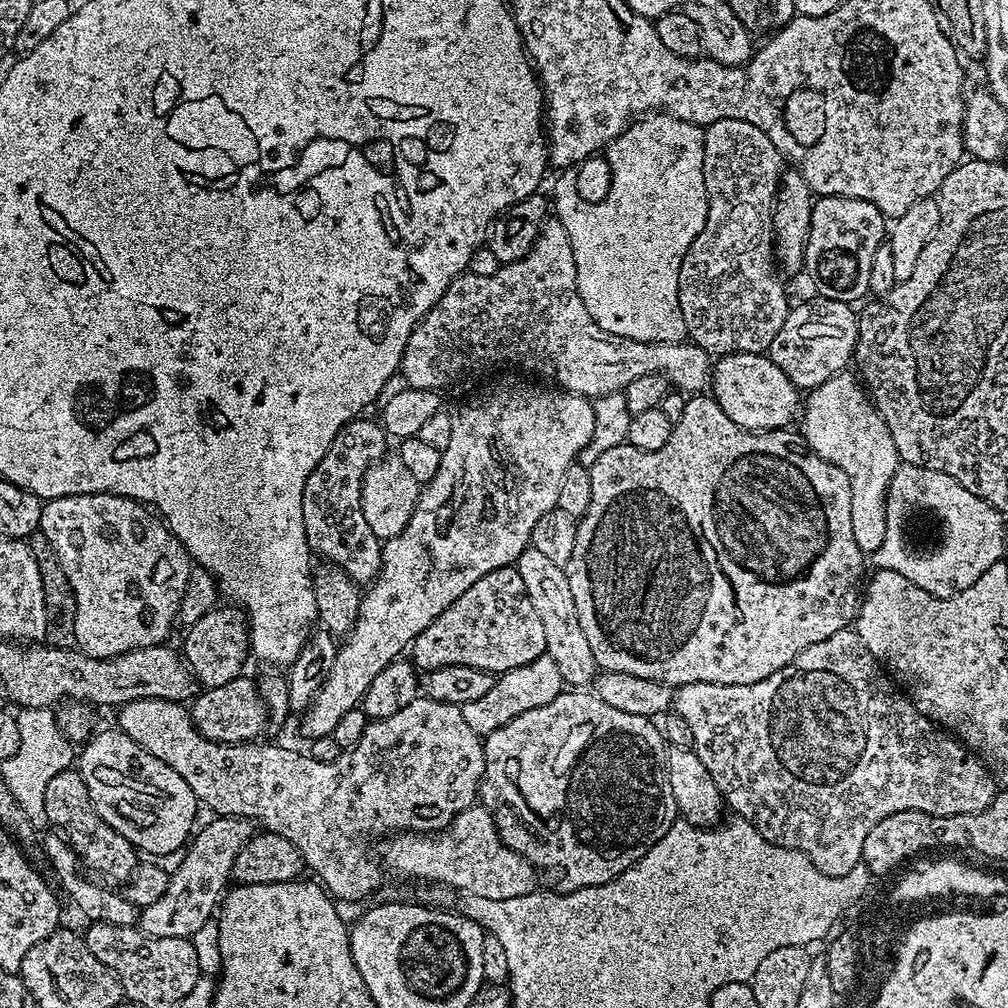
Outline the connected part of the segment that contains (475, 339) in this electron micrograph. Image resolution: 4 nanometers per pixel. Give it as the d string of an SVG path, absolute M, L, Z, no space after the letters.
M549 218L545 220L542 230L534 242L534 246L524 258L518 258L516 262L510 262L509 264L502 264L500 265L500 269L494 274L486 274L485 276L482 274L474 274L466 270L461 276L456 276L454 282L450 282L450 286L442 294L440 301L417 322L416 328L410 334L410 338L404 347L404 353L400 359L398 372L401 377L404 375L403 383L409 388L444 390L447 384L454 383L463 372L468 372L471 368L484 368L487 364L492 368L521 368L524 372L533 372L534 375L541 376L541 378L536 377L541 381L553 380L553 382L556 383L553 385L559 386L565 392L577 392L579 396L597 398L596 396L608 396L611 392L616 392L616 394L623 393L624 388L630 386L630 382L634 382L634 378L655 376L657 374L662 374L673 389L679 390L685 394L700 394L709 387L712 379L713 363L713 357L709 356L706 350L702 350L697 344L691 342L643 344L637 340L627 340L626 338L615 336L606 330L602 330L602 326L598 326L598 322L594 322L594 318L590 318L590 310L586 310L586 306L582 302L582 298L576 289L574 250L570 246L570 238L568 237L566 226L562 226L562 222L559 218Z

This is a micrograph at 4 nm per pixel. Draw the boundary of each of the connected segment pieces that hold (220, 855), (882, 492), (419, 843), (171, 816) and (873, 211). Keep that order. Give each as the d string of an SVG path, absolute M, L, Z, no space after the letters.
M221 816L212 818L199 832L200 829L191 837L185 860L169 875L166 892L156 902L150 902L140 909L138 927L147 936L191 938L196 930L213 919L222 893L232 880L232 867L238 858L238 850L242 850L242 846L246 846L253 836L254 824L239 816Z
M845 370L834 374L834 378L807 393L798 428L811 451L838 466L838 470L850 478L850 518L854 526L854 542L858 542L858 550L874 554L882 542L886 542L888 487L902 461L882 414L872 403L863 383L850 373Z
M480 807L462 810L448 823L447 828L438 832L421 834L409 830L389 835L383 863L388 863L400 876L437 880L440 883L437 885L447 886L457 893L491 900L518 898L522 894L537 891L537 869L533 861L527 855L519 856L514 849L507 848L500 841L495 818Z
M99 732L78 752L78 770L86 782L94 810L106 823L114 826L122 838L149 857L184 848L193 835L192 823L198 809L197 798L190 786L186 786L166 762L158 762L154 754L142 750L142 746L125 732Z
M821 196L813 203L810 218L810 234L804 251L803 271L808 272L812 284L816 287L815 295L825 300L837 300L852 304L863 301L869 295L870 266L874 263L874 250L886 240L886 217L883 212L865 200L846 198L845 196Z

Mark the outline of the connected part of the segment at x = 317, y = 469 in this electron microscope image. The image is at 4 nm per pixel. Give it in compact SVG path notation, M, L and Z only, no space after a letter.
M357 418L346 422L342 430L330 442L330 450L322 454L322 462L314 466L310 478L306 478L306 486L302 490L302 522L306 530L308 546L317 557L323 558L329 564L335 564L336 567L348 575L352 583L357 586L367 586L375 580L380 573L380 549L382 542L370 530L370 525L366 522L366 514L362 514L362 482L364 474L369 464L376 463L385 455L384 440L386 433L375 419L364 420Z

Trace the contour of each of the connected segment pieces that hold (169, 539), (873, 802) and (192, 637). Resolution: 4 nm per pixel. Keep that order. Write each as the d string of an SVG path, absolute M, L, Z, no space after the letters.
M109 492L78 494L47 501L39 531L50 540L76 596L75 647L87 656L108 660L135 648L163 644L169 639L167 636L172 632L172 623L177 623L182 594L194 564L180 539L159 515L137 501L111 496Z
M855 630L830 634L830 638L814 642L814 646L802 650L790 663L782 666L782 670L770 674L770 678L762 678L762 682L681 684L674 692L674 710L686 720L686 725L690 726L693 735L691 747L698 754L698 758L702 758L702 766L710 770L710 778L714 778L725 805L729 809L733 808L736 811L733 813L739 819L754 826L754 830L758 830L758 834L762 834L762 838L766 838L771 844L793 848L806 854L806 858L810 858L810 862L814 862L814 866L827 876L850 874L850 870L854 870L854 866L863 861L862 846L866 842L866 834L870 834L870 830L874 830L874 826L878 826L882 818L890 818L890 814L899 812L925 812L935 816L974 814L986 810L986 806L990 806L998 791L998 781L993 769L955 736L933 724L912 705L907 695L890 679L889 673L885 671L880 661L874 659L870 650L866 650L866 646L860 641L860 635Z
M217 606L211 608L198 622L187 625L184 636L184 648L182 655L189 668L192 669L193 676L204 688L214 686L226 686L226 682L234 682L245 671L244 663L250 660L250 645L248 642L248 621L241 609L236 606Z

